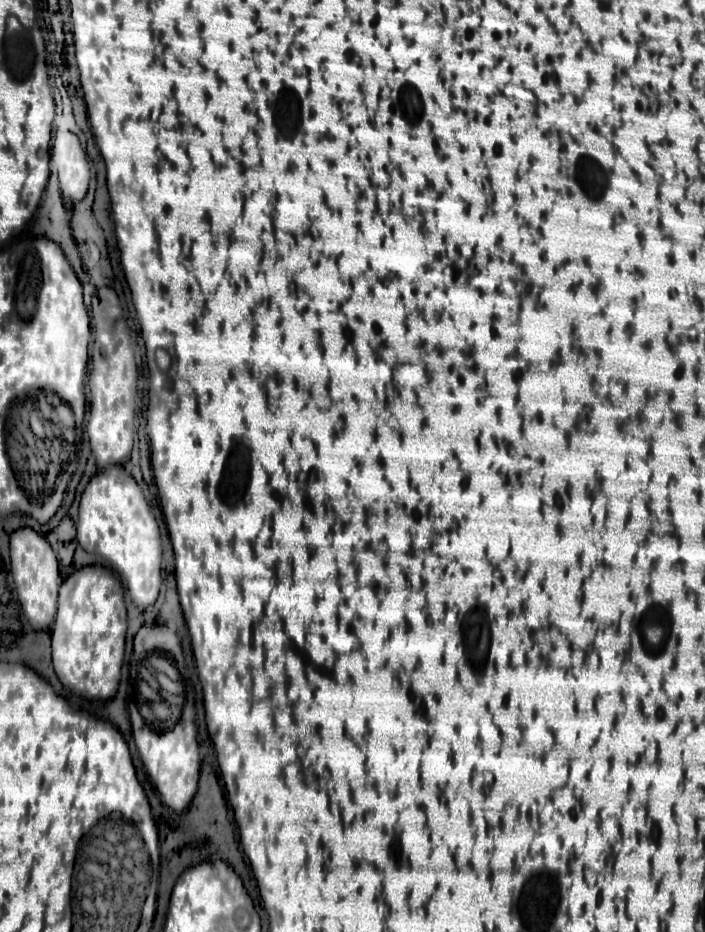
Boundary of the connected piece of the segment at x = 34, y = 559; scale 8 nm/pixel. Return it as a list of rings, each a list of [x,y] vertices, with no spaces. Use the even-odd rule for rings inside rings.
[[[22,528],[12,532],[10,536],[10,558],[12,558],[12,574],[18,588],[18,600],[30,624],[36,630],[48,630],[56,616],[56,600],[58,600],[58,586],[62,582],[58,558],[48,544],[48,540],[38,534],[36,530]]]

